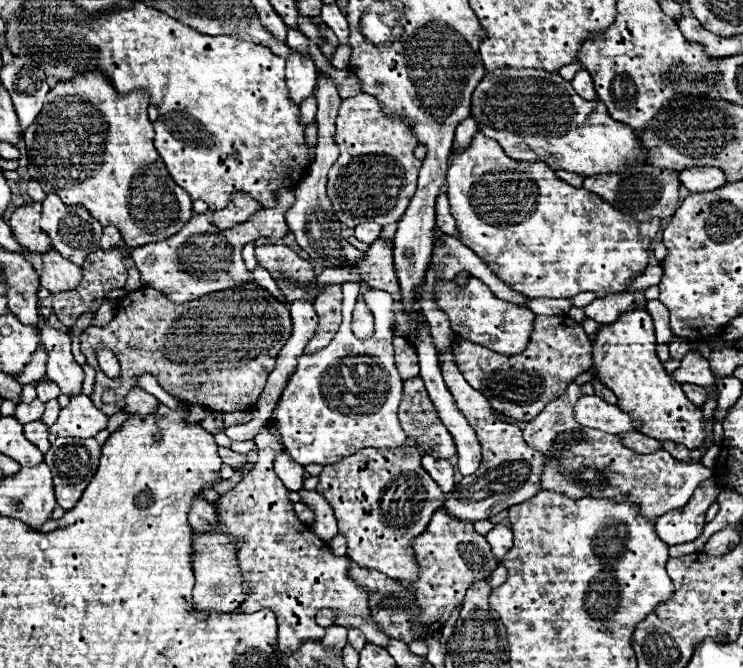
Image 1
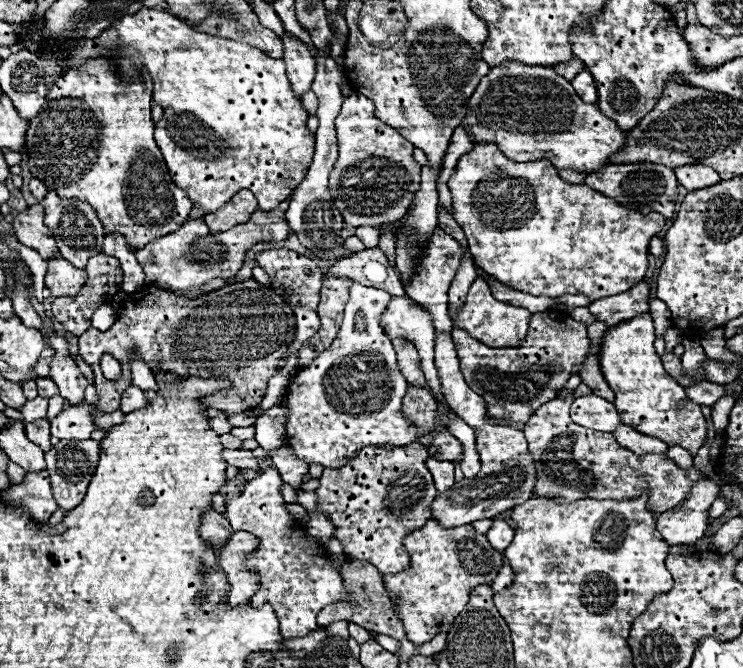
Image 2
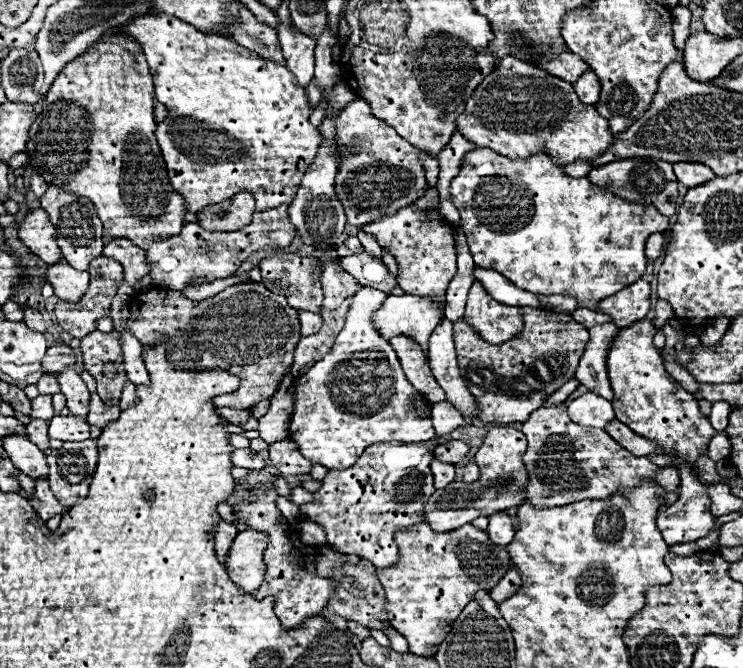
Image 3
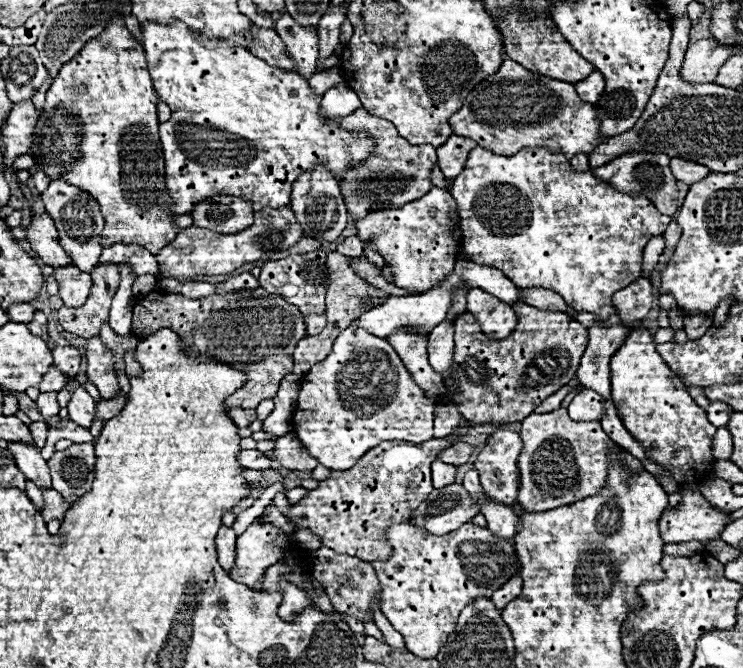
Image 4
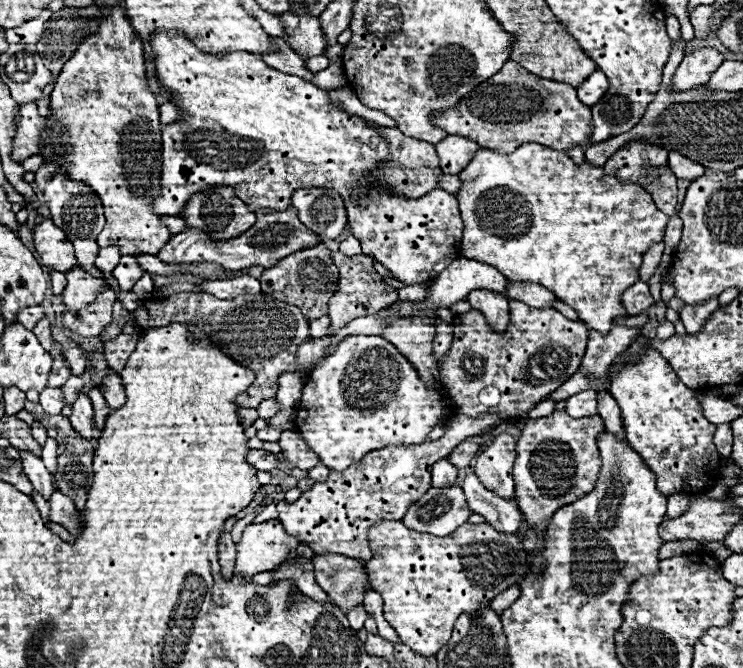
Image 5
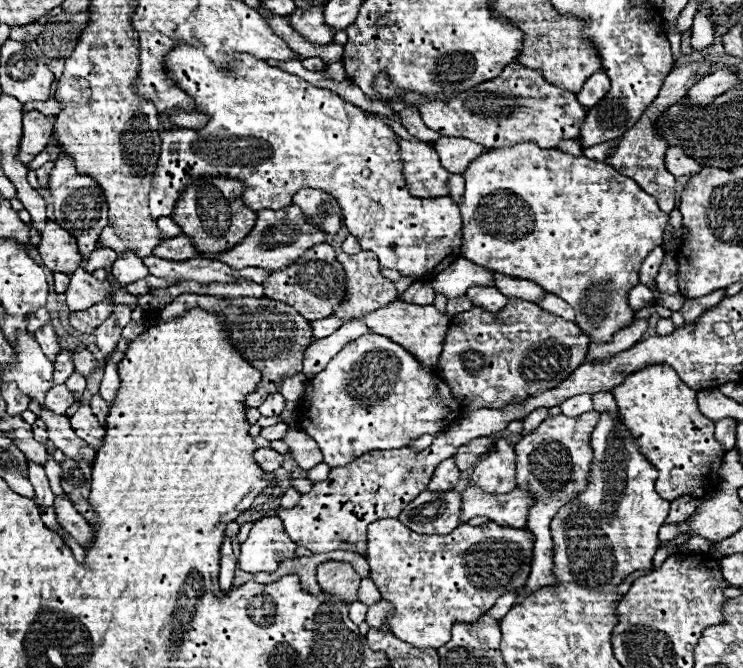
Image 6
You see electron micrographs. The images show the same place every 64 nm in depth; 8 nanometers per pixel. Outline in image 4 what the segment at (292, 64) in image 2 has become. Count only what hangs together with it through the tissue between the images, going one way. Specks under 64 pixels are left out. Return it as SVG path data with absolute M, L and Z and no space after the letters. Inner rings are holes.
M288 12L276 22L276 32L286 44L288 56L296 62L296 72L308 80L316 72L318 60L318 34L312 28L298 26Z

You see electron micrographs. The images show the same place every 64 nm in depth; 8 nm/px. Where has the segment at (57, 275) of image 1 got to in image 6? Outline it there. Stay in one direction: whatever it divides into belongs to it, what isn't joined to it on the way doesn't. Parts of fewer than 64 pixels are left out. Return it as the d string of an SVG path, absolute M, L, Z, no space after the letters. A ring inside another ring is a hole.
M78 268L74 274L70 274L66 304L72 312L88 310L88 306L102 302L108 294L112 294L112 286L108 280L98 280L92 274L88 274L84 268Z

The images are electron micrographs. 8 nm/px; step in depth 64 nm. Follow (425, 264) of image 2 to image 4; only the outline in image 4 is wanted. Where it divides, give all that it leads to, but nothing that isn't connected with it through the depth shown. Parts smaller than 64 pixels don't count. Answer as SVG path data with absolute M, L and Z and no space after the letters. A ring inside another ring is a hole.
M432 188L418 200L408 202L402 208L382 208L368 214L368 218L354 222L358 238L372 242L382 258L390 262L394 272L394 284L408 292L428 292L436 284L444 282L452 274L462 230L458 220L452 220L448 212L456 212L456 202L444 188Z

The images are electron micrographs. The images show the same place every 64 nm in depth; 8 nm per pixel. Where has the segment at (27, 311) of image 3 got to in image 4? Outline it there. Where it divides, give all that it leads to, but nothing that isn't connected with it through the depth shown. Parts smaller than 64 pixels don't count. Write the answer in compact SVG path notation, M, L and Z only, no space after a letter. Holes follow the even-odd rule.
M36 312L32 322L28 324L28 328L32 330L32 334L42 336L48 342L48 330L46 330L46 316L44 316L44 312Z

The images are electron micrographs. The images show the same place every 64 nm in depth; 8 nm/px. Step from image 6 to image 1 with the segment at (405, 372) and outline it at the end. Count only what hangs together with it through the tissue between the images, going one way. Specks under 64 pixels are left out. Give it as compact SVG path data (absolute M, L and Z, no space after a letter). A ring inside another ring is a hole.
M344 282L342 284L342 324L332 342L316 350L312 354L302 354L298 358L296 370L292 372L286 388L280 394L280 400L276 402L272 410L272 426L280 434L280 442L284 452L288 456L302 464L336 464L344 456L356 454L362 448L382 448L382 450L392 450L400 448L406 442L406 434L398 422L398 402L402 396L402 378L394 366L394 350L392 350L392 340L394 340L394 330L392 330L392 320L394 320L394 298L392 294L384 290L370 290L366 292L366 304L370 312L374 314L374 336L366 340L358 340L352 330L352 310L358 298L358 284L354 282Z

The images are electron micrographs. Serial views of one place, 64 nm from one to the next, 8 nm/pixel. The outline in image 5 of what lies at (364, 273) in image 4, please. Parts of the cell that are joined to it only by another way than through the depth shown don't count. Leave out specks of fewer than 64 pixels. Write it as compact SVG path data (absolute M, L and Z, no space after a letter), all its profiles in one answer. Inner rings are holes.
M415 284L414 286L406 286L398 290L400 294L400 300L406 300L411 302L420 302L428 295L429 286L420 286Z

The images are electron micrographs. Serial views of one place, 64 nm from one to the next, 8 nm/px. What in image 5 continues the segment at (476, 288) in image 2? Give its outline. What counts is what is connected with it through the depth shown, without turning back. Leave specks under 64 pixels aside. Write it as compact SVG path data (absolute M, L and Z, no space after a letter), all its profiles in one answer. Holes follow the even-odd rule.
M472 290L466 300L472 304L474 310L480 310L492 330L498 330L500 334L506 332L510 324L510 312L508 312L508 300L500 294L494 294L490 290Z

